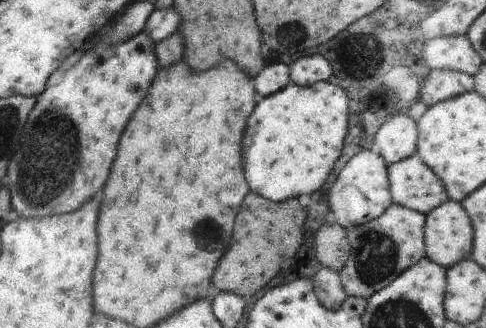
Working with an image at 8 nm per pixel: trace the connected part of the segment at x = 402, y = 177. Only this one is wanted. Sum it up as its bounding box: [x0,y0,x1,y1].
[387,154,449,215]

